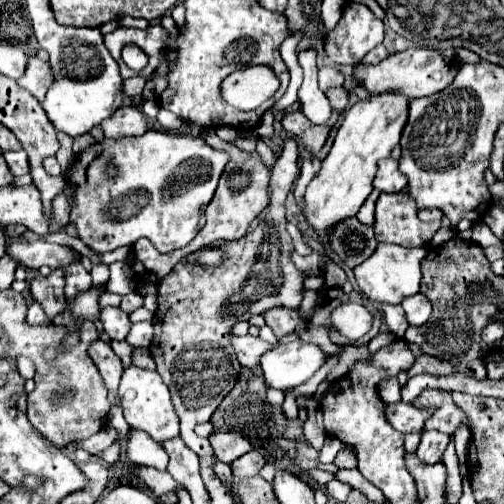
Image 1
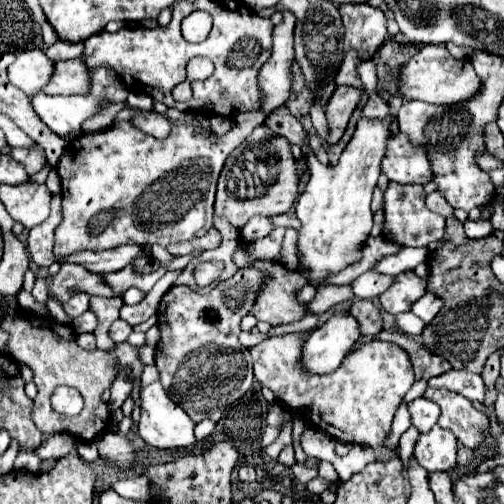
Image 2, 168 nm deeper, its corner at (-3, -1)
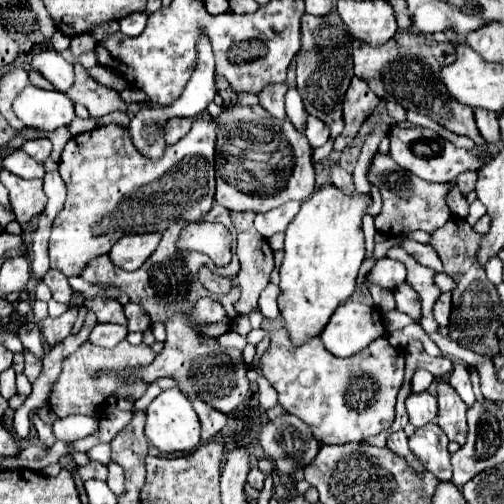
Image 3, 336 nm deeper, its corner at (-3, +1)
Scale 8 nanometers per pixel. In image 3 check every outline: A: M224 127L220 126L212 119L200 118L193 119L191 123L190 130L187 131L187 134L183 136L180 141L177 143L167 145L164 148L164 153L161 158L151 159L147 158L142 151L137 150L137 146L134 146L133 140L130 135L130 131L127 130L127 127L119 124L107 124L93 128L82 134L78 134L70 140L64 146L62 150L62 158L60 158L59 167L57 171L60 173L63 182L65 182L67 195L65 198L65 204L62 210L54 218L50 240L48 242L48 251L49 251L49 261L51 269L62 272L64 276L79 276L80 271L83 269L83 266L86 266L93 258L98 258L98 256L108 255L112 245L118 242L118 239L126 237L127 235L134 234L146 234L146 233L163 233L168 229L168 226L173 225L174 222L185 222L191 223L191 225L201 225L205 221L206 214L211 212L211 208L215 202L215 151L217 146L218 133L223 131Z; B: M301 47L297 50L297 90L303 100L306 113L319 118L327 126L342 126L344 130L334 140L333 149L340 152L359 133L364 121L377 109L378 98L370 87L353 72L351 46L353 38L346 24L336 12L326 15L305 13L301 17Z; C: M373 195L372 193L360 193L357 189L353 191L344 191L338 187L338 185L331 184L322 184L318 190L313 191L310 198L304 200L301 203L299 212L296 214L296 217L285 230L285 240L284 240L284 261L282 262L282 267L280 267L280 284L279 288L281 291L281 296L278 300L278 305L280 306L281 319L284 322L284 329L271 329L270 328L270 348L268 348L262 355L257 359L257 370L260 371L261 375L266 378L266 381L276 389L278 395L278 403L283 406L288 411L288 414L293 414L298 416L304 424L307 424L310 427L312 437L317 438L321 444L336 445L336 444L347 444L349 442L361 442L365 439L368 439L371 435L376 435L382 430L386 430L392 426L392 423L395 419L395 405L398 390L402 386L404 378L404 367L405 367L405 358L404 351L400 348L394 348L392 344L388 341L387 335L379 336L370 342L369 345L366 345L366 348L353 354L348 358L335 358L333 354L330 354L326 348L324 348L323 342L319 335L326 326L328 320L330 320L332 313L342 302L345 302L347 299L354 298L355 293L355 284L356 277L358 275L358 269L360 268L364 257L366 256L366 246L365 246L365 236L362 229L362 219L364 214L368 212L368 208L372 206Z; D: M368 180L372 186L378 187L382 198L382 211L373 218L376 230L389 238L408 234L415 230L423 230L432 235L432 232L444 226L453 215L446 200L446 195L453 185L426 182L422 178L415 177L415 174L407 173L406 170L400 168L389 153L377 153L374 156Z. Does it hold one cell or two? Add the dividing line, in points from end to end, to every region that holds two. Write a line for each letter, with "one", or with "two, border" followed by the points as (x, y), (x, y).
A: one
B: two, border (354, 77), (349, 81), (343, 95), (341, 102), (342, 119)
C: two, border (284, 327), (289, 337), (295, 343), (301, 343), (313, 335), (318, 336)
D: one

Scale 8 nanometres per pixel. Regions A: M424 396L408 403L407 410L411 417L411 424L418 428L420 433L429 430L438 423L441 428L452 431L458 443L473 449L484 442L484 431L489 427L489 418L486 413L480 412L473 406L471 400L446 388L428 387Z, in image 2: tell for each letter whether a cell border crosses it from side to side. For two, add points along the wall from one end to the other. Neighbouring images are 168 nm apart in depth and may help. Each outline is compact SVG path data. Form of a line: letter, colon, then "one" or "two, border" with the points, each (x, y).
A: two, border (422, 397), (430, 399), (439, 408), (440, 412), (437, 422)

